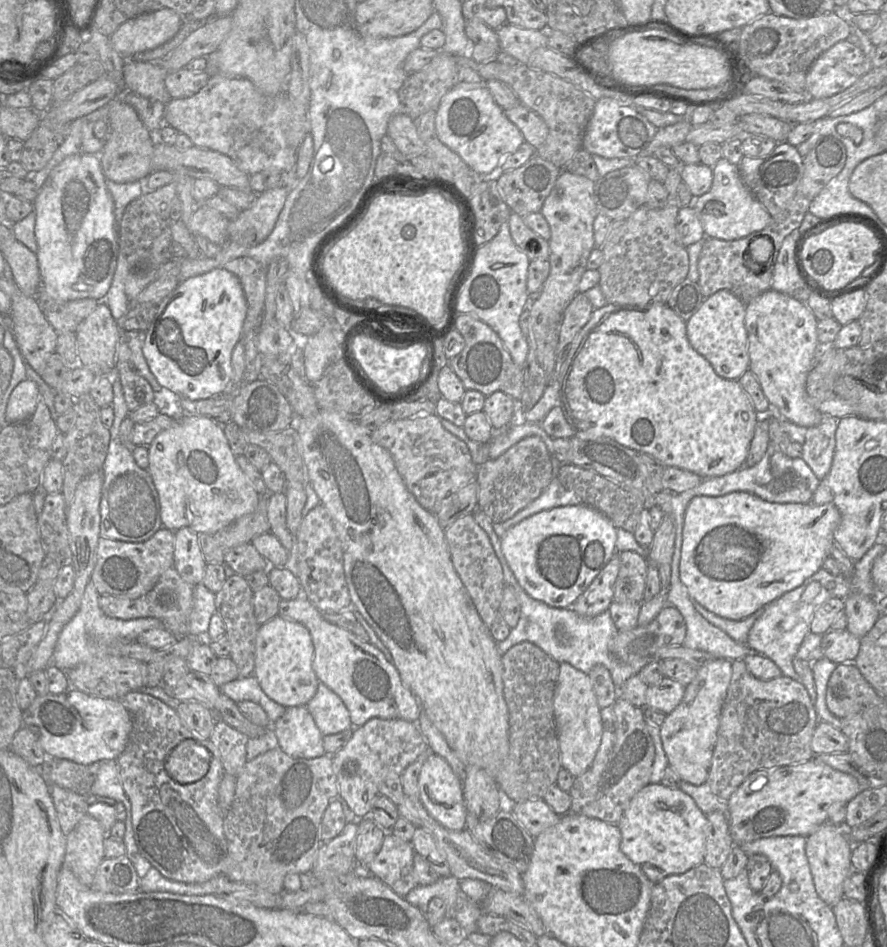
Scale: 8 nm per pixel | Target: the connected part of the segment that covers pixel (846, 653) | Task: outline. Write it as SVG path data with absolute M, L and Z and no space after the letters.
M848 630L828 631L822 639L824 658L836 664L853 663L860 650L861 638Z

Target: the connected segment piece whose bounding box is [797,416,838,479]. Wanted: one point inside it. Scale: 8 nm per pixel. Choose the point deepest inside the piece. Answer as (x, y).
(818, 450)

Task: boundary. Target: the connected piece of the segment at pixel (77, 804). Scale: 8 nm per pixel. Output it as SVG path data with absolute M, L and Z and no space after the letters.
M47 782L61 830L67 836L87 814L85 796Z

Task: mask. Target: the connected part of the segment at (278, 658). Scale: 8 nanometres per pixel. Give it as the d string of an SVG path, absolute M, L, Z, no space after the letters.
M275 616L263 624L257 633L252 675L264 693L277 704L286 708L306 706L320 684L312 667L313 653L311 635L305 626Z

